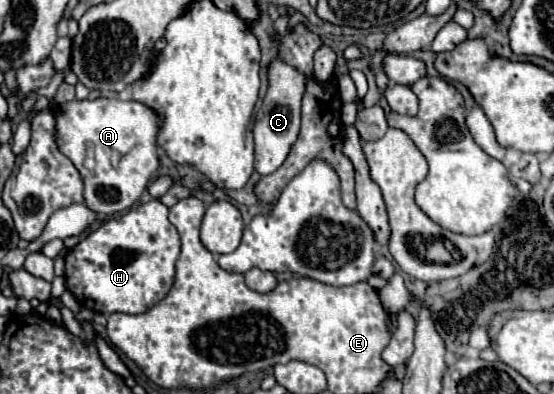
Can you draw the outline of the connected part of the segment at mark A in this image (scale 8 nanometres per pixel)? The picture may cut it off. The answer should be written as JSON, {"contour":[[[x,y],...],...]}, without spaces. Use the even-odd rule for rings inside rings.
{"contour":[[[97,98],[61,104],[55,112],[55,142],[83,178],[85,206],[103,216],[129,210],[159,168],[157,114],[135,100]],[[88,150],[94,159],[91,170],[83,166]]]}

